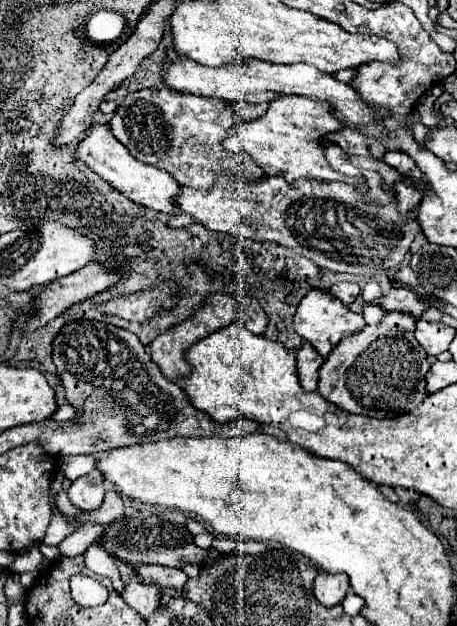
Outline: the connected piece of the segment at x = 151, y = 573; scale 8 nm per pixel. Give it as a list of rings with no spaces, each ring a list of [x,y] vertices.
[[[139,567],[139,575],[143,575],[143,579],[147,579],[147,583],[155,583],[161,589],[167,587],[181,587],[187,577],[181,569],[171,569],[171,567]]]

